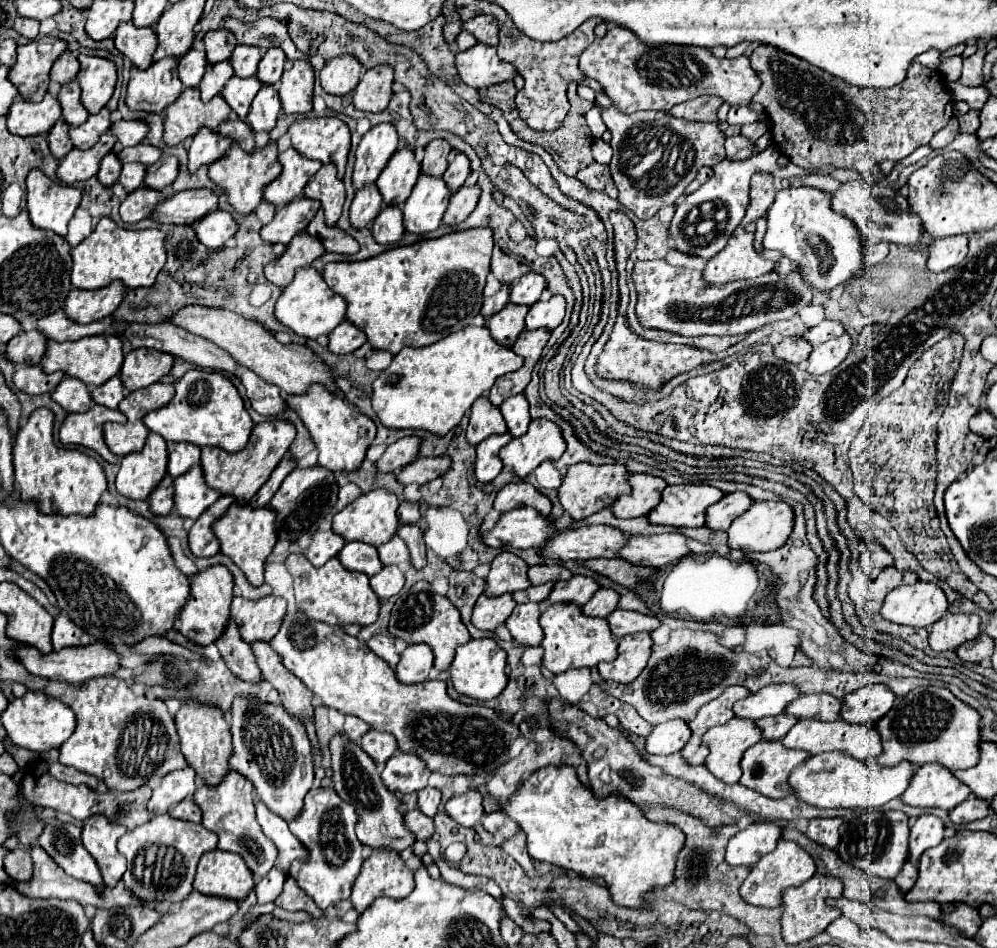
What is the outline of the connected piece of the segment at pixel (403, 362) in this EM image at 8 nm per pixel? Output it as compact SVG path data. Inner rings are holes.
M465 327L423 349L401 349L373 383L373 409L389 429L423 429L435 435L451 431L473 401L487 395L497 377L517 371L523 357L499 345L487 327Z

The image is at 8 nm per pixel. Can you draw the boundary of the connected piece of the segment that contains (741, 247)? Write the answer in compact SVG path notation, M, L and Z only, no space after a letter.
M741 231L739 235L733 235L725 249L707 261L707 267L703 271L705 281L709 281L711 285L719 285L735 279L755 279L769 273L775 263L761 259L755 253L753 241L755 233Z

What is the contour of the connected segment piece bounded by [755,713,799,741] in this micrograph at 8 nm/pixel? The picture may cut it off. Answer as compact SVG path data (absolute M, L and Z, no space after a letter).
M781 713L781 715L775 715L775 717L763 717L763 719L755 721L755 723L761 727L765 739L775 741L775 739L783 739L797 721L799 721L797 717Z

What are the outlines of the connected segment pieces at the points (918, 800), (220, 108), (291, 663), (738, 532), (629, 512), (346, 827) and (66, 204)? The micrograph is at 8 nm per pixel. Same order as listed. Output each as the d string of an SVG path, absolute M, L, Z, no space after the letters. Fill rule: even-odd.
M939 763L921 765L901 799L915 807L953 809L971 797L971 789L955 781L955 775Z
M183 89L179 101L167 105L165 115L163 139L167 145L177 145L195 135L203 125L217 131L219 123L231 115L231 107L221 99L221 95L215 95L209 103L203 103L199 89Z
M297 613L295 617L287 615L279 633L271 641L271 647L283 657L283 665L295 673L313 691L313 695L321 699L323 705L345 715L357 715L375 731L389 731L397 739L399 749L421 757L429 771L437 771L441 775L491 773L509 759L507 749L517 737L523 735L519 725L515 721L505 721L499 711L481 705L465 705L451 699L445 681L425 681L413 685L401 683L395 677L395 671L381 657L371 653L371 649L357 637L347 635L339 625L311 621L303 613Z
M755 501L749 511L745 511L741 517L733 521L729 527L729 547L741 549L745 553L759 553L759 551L773 551L785 545L785 541L791 535L795 523L795 511L785 501Z
M647 473L631 475L629 485L631 485L631 493L621 495L613 503L613 513L621 519L647 515L659 503L659 497L661 497L663 489L667 487L665 479L653 477L653 475L647 475Z
M319 787L311 789L305 797L303 813L289 821L291 833L311 851L309 865L295 865L289 869L289 875L297 879L299 887L313 897L317 907L327 909L329 905L339 903L351 895L351 887L359 875L363 857L361 845L355 835L357 813L355 807L347 805L343 799L337 797L333 787Z
M41 169L27 175L27 211L31 223L57 235L67 235L67 223L81 203L81 191L51 181Z

